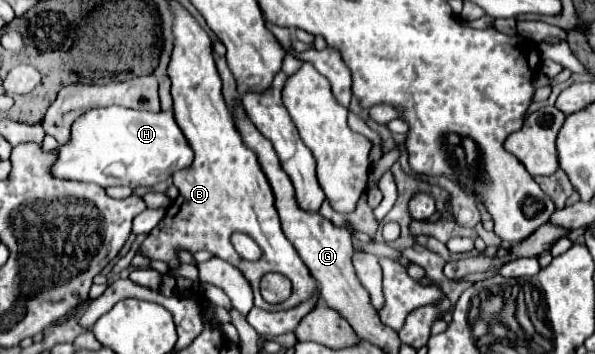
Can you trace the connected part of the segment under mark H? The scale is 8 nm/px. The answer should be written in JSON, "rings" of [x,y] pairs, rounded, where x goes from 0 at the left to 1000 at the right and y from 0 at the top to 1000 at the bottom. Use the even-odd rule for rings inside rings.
{"rings":[[[200,299],[160,305],[143,316],[123,345],[119,362],[119,401],[99,412],[99,452],[89,469],[89,492],[96,503],[133,508],[133,514],[160,514],[173,531],[183,525],[217,525],[217,531],[254,531],[264,514],[274,514],[291,497],[291,486],[321,469],[324,429],[321,412],[311,401],[311,384],[297,362],[291,316],[244,316],[244,311],[217,311]]]}

